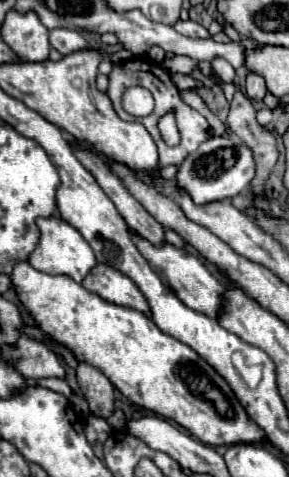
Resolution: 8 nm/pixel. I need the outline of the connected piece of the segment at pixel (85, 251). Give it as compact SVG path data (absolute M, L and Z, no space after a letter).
M61 216L39 218L37 226L41 232L41 238L39 238L37 248L29 254L29 264L39 272L65 274L65 276L73 278L75 282L81 282L89 274L89 270L97 264L95 254L93 254L91 246L87 244L87 240L81 236L81 232L77 228L73 228L71 224L67 224Z

